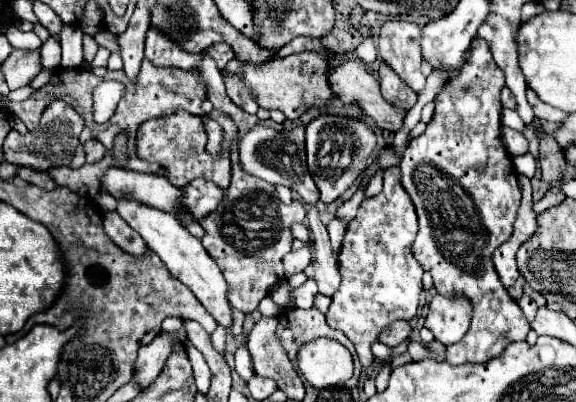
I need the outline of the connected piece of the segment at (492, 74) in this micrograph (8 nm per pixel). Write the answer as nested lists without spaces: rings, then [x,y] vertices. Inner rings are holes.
[[[473,43],[473,53],[471,57],[467,59],[467,63],[463,65],[463,69],[451,79],[447,81],[439,95],[435,97],[435,113],[433,113],[433,119],[429,121],[425,133],[421,133],[419,137],[411,139],[409,147],[405,149],[405,155],[403,155],[403,161],[399,163],[399,169],[401,169],[401,185],[405,187],[407,195],[411,197],[415,209],[417,209],[417,215],[419,215],[419,233],[417,233],[417,239],[413,243],[413,255],[417,257],[417,261],[423,265],[425,271],[429,271],[433,275],[433,283],[437,287],[439,293],[443,295],[449,295],[449,293],[465,293],[471,301],[473,301],[473,319],[471,319],[471,327],[467,331],[467,335],[459,341],[459,343],[453,343],[453,345],[447,345],[447,363],[449,365],[463,365],[463,363],[485,363],[485,361],[491,361],[495,357],[499,357],[503,353],[503,349],[509,345],[509,343],[515,343],[515,341],[525,341],[531,325],[529,321],[525,319],[521,307],[517,305],[517,301],[507,293],[507,289],[501,285],[499,277],[497,277],[497,271],[495,271],[495,265],[491,261],[493,257],[493,251],[505,243],[511,233],[513,233],[513,223],[515,223],[515,217],[517,217],[517,211],[519,211],[519,205],[521,205],[521,191],[519,191],[519,183],[517,183],[517,171],[513,169],[513,161],[505,149],[505,145],[501,143],[501,101],[499,101],[499,95],[501,95],[501,89],[505,87],[505,75],[501,73],[501,69],[497,67],[497,63],[493,61],[491,57],[491,51],[487,47],[487,43]]]

